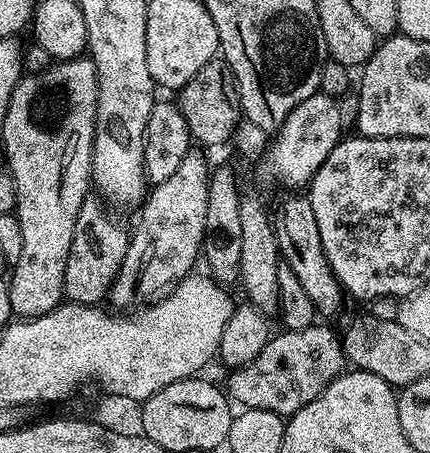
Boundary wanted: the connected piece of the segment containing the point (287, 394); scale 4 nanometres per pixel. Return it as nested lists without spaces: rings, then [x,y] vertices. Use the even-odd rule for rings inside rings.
[[[313,323],[305,329],[289,329],[269,336],[262,351],[247,365],[233,368],[226,384],[226,393],[244,409],[274,411],[289,418],[310,403],[335,377],[345,372],[346,358],[341,340],[324,325]]]

